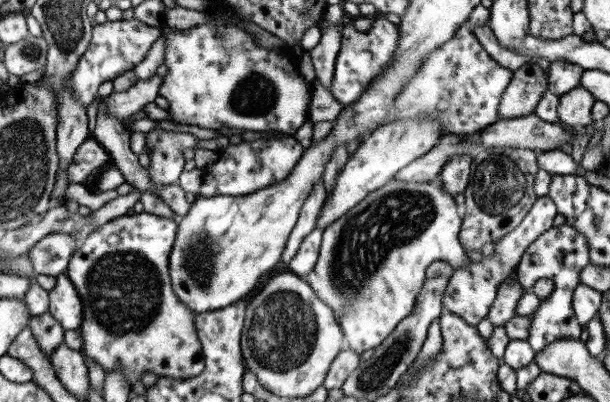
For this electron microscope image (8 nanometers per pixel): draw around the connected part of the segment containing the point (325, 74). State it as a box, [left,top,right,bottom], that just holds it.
[309,20,341,91]

